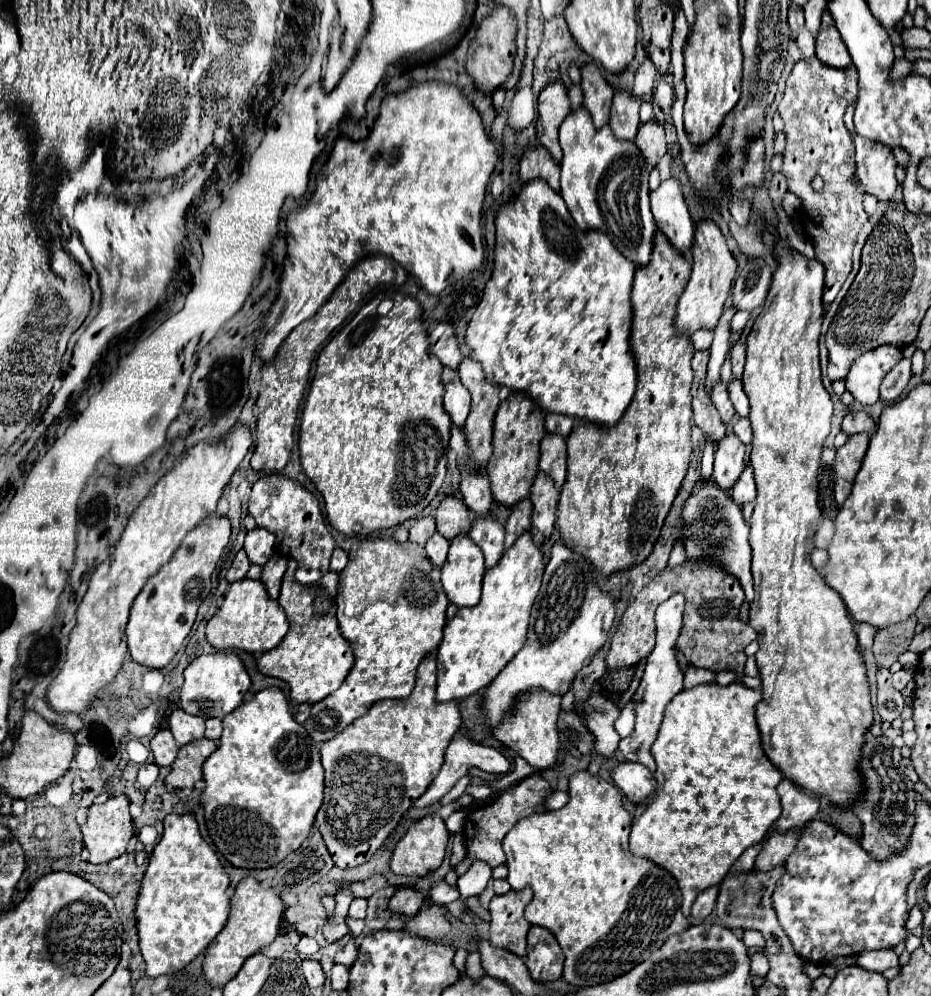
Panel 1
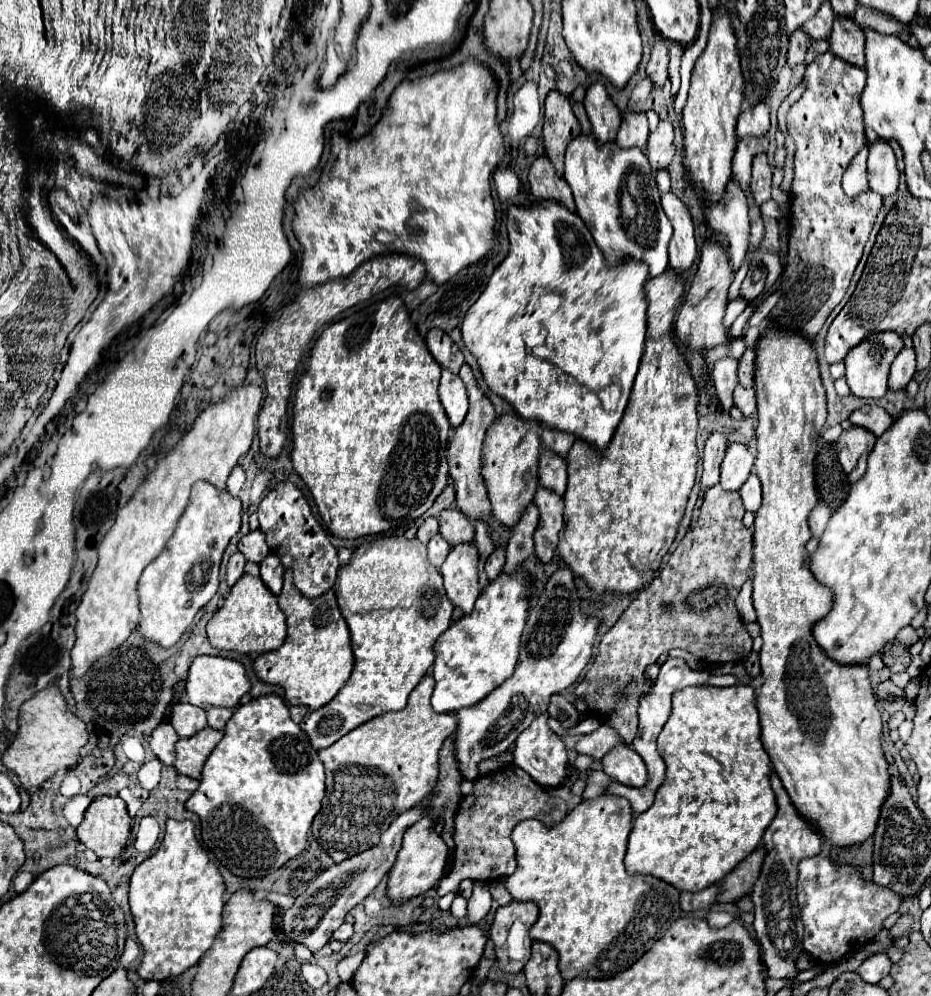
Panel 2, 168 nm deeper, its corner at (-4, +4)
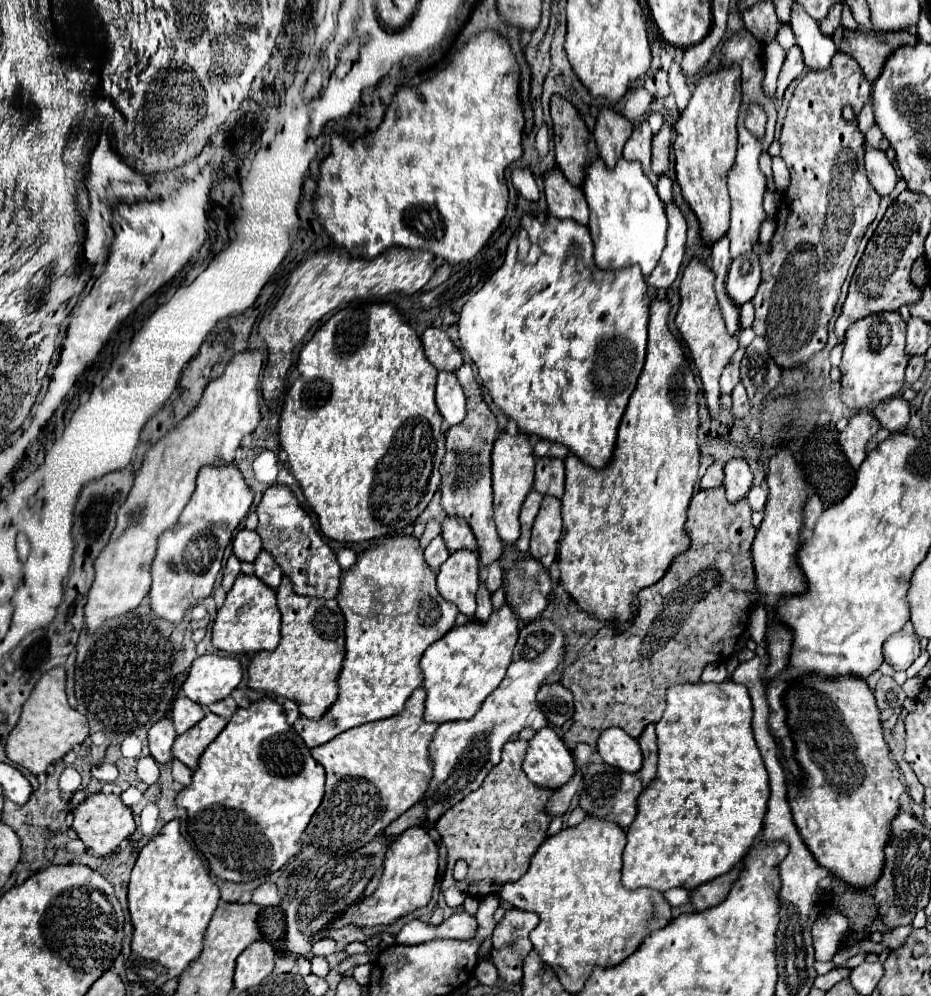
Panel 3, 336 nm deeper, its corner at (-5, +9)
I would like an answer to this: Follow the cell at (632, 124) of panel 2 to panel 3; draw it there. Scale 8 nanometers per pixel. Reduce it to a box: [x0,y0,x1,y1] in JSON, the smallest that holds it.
[624,122,652,176]

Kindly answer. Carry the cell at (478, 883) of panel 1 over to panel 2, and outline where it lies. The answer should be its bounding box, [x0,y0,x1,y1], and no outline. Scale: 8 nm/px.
[467,881,491,923]

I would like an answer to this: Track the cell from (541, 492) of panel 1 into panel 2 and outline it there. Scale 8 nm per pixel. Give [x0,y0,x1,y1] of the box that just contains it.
[535,487,563,561]

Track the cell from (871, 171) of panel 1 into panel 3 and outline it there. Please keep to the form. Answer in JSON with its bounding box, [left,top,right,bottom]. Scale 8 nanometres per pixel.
[866,148,898,196]

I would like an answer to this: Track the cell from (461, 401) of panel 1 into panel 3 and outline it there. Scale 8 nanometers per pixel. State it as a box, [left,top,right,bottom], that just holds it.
[436,372,466,426]

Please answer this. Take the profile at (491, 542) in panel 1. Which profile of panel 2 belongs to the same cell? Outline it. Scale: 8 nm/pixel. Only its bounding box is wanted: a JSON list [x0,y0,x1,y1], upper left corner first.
[485,547,505,579]

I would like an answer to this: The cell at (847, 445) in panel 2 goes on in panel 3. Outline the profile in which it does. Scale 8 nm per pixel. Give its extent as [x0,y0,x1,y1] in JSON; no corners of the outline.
[840,412,880,468]

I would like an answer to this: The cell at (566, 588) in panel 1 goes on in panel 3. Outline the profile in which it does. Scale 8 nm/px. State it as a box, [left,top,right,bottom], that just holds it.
[422,618,564,824]

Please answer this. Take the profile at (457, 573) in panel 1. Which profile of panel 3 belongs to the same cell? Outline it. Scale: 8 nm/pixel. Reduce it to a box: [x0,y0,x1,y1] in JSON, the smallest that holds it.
[436,550,478,618]

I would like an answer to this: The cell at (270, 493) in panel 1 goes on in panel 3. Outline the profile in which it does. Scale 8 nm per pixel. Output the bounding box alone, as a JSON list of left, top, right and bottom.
[256,484,340,598]

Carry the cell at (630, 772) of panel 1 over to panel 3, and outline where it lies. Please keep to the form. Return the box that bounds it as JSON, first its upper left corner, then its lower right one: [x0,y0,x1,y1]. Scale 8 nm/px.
[598,728,642,772]

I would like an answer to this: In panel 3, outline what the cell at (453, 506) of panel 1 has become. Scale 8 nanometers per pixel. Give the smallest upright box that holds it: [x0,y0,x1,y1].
[442,516,478,552]

